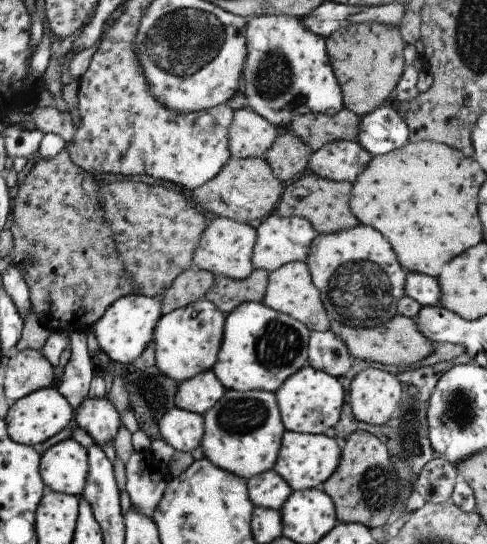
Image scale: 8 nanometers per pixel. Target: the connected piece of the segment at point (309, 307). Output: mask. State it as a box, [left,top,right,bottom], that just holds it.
[262,262,329,332]

